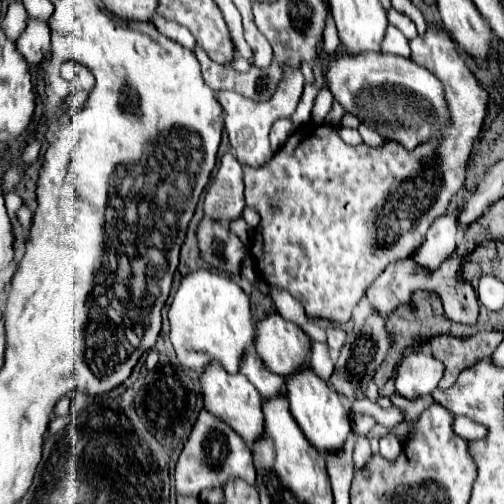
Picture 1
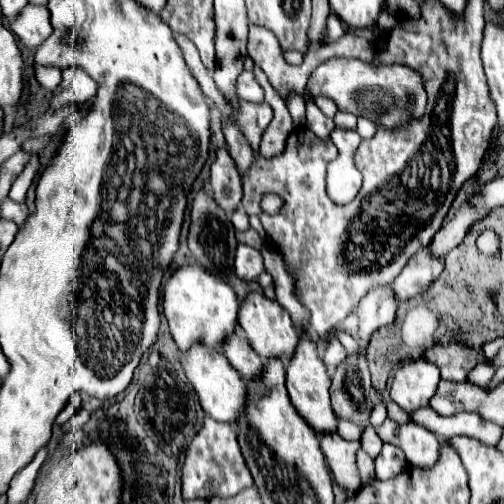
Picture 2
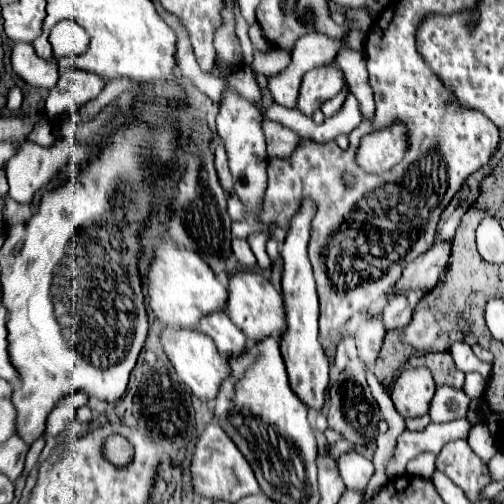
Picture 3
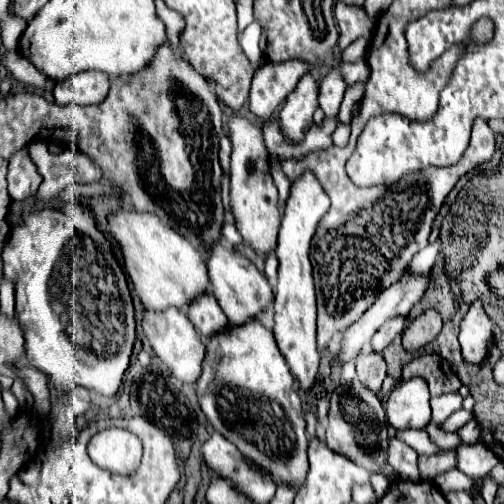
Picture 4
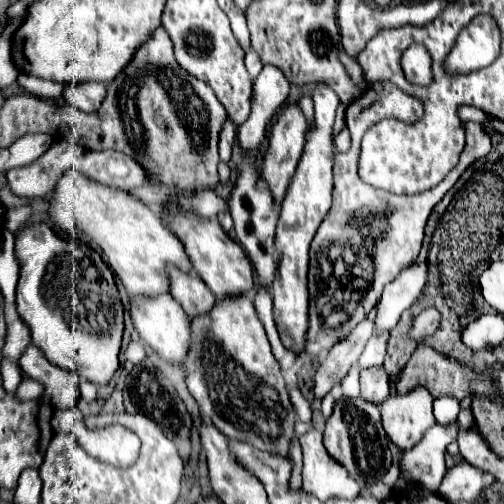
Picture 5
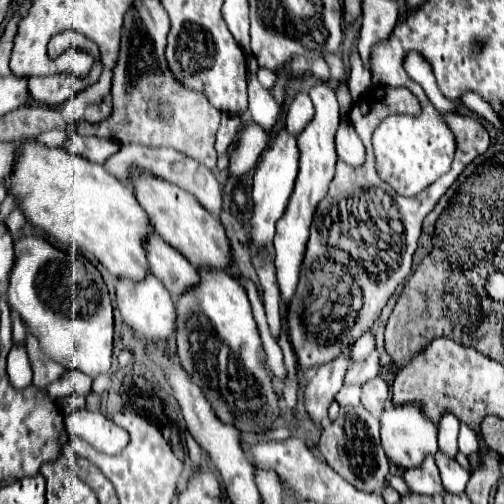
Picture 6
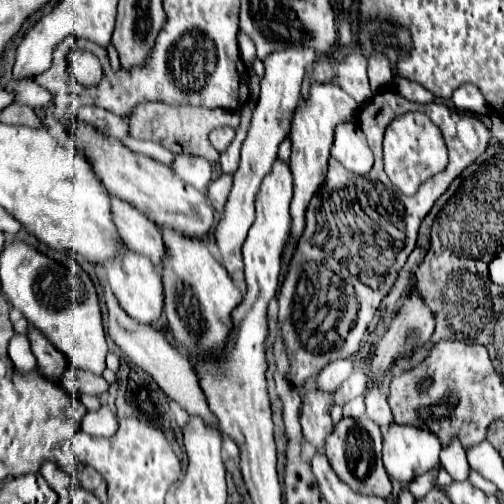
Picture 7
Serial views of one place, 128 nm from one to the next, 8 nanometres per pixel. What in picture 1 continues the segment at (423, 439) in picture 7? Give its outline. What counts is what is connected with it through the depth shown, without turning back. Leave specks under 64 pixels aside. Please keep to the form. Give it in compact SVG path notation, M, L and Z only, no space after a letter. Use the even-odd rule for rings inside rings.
M410 352L396 370L396 394L414 400L430 394L442 380L444 364L430 354Z

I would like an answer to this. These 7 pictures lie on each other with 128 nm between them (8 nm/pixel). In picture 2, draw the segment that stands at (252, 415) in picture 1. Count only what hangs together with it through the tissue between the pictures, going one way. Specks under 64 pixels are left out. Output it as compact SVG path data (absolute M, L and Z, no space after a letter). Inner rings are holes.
M200 342L192 344L188 352L182 352L182 368L188 382L194 386L204 412L210 418L218 422L234 422L240 416L240 412L244 410L244 398L246 398L244 380L238 376L238 372L230 366L226 356L218 348L212 348Z

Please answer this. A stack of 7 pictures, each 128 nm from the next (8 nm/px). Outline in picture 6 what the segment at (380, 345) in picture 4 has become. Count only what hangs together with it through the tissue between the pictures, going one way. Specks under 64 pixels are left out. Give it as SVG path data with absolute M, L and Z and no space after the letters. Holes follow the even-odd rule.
M372 352L364 362L358 362L354 364L346 376L344 376L344 386L362 386L364 382L368 382L370 378L374 378L378 374L378 368L380 368L380 360L378 360L378 354Z

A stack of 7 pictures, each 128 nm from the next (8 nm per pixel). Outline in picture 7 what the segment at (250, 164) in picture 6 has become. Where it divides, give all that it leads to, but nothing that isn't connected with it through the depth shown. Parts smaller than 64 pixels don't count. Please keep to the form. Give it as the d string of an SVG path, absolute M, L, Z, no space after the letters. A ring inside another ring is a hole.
M222 174L218 180L214 180L214 182L210 184L206 196L208 196L210 206L212 206L216 212L222 212L222 210L224 210L224 204L226 204L228 192L230 192L230 186L232 186L232 176L230 176L230 174Z

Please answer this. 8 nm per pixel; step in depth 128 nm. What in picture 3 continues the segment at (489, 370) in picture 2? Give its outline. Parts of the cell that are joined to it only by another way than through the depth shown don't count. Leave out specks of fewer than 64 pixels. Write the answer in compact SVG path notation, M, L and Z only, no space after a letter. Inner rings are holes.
M472 372L472 374L466 374L466 384L464 384L464 392L472 398L472 400L478 400L484 392L484 386L486 386L486 380L478 374L478 372Z

